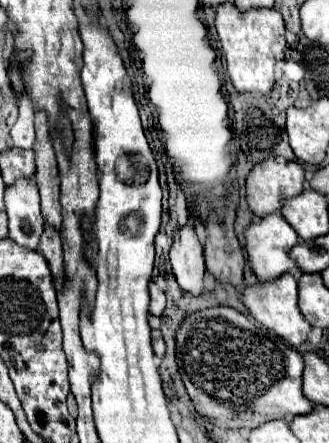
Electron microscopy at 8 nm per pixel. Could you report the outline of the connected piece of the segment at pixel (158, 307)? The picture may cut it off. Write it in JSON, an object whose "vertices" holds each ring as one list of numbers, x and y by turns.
{"vertices":[[150,282,148,290,150,290,150,314,160,316,164,312,164,306,166,306,166,296,156,282]]}

